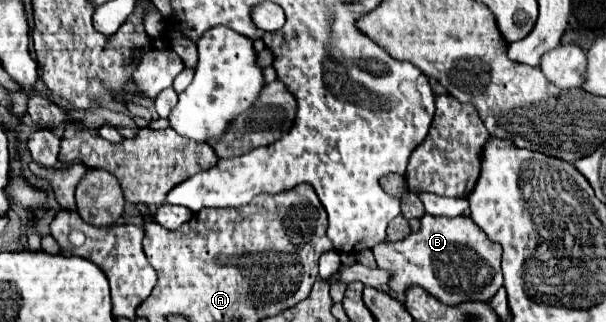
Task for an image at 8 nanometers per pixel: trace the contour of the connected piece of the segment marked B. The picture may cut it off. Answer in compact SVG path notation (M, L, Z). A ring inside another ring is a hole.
M425 214L421 218L421 228L417 232L411 232L405 240L399 242L383 242L373 248L377 266L381 268L365 268L363 264L353 266L341 266L327 282L355 282L361 280L363 284L369 284L373 288L381 288L387 284L391 274L391 288L393 292L407 292L413 286L419 286L427 290L431 296L441 300L447 306L457 306L461 302L487 302L501 286L503 286L503 274L501 274L501 246L491 242L483 230L469 218L469 216L431 216Z

